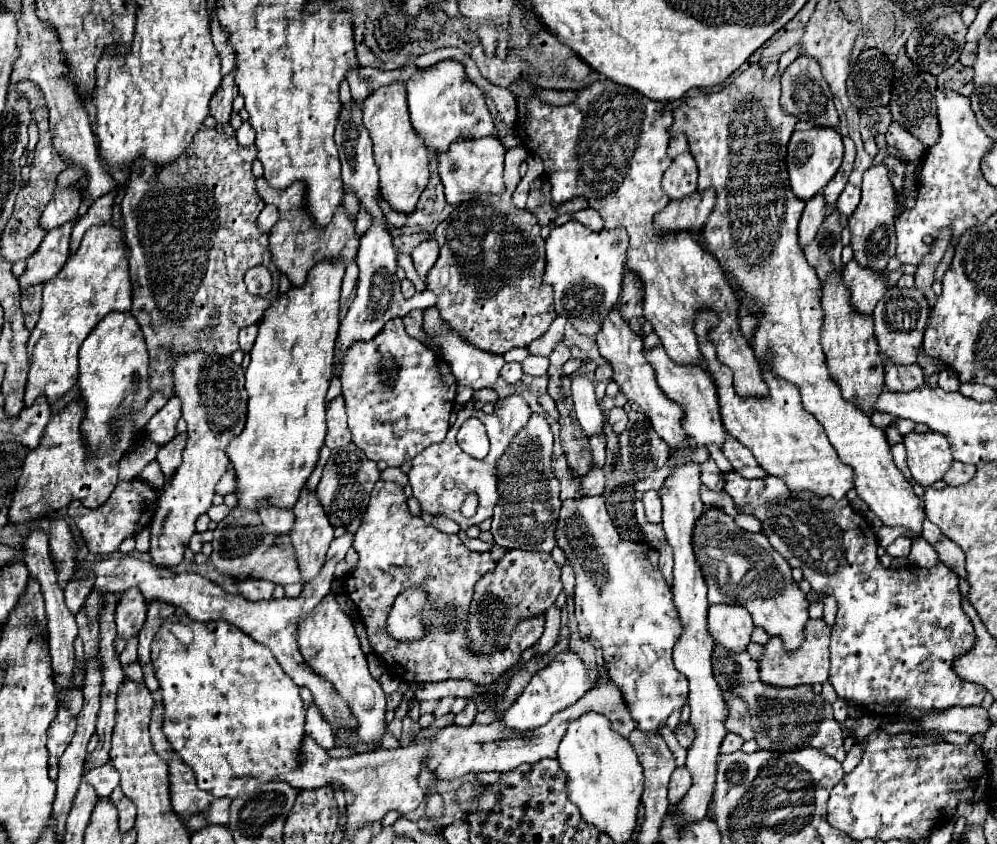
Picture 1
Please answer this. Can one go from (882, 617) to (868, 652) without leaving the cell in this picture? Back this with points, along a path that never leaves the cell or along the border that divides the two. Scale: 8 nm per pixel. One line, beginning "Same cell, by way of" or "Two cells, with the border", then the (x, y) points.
Same cell, by way of (872, 635)

